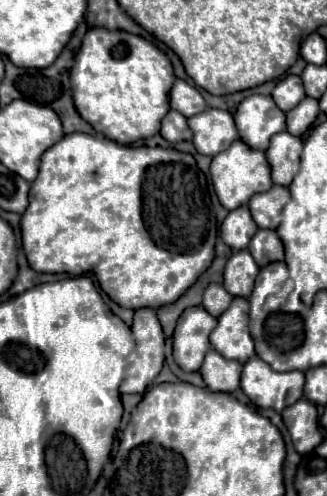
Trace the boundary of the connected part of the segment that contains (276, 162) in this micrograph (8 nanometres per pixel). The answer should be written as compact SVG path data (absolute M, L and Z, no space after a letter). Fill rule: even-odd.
M280 132L276 138L272 138L270 148L266 150L266 158L272 172L272 182L280 186L290 186L292 178L298 172L300 166L300 154L302 154L302 140Z

